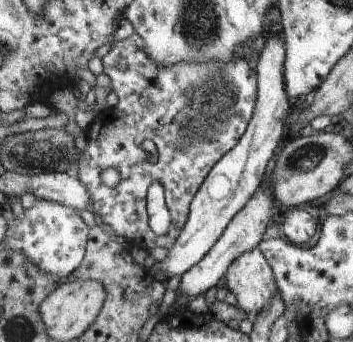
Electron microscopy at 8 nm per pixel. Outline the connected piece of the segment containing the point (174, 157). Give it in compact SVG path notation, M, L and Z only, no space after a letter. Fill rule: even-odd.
M134 33L125 40L114 42L110 51L102 58L104 72L110 76L118 103L113 108L105 108L99 112L94 123L88 128L88 145L79 159L78 179L90 190L92 211L98 214L102 222L117 236L123 237L129 245L148 251L156 247L165 247L170 251L180 237L183 226L187 225L192 200L199 193L207 175L238 145L246 133L257 106L259 75L257 70L250 69L245 54L229 62L212 60L165 66L155 62L146 49L144 38ZM120 61L125 61L125 69L118 67ZM110 167L116 167L122 172L122 181L116 187L110 187L102 181L102 173ZM154 182L160 182L165 187L165 200L171 211L172 225L164 235L158 235L149 222L147 199Z

